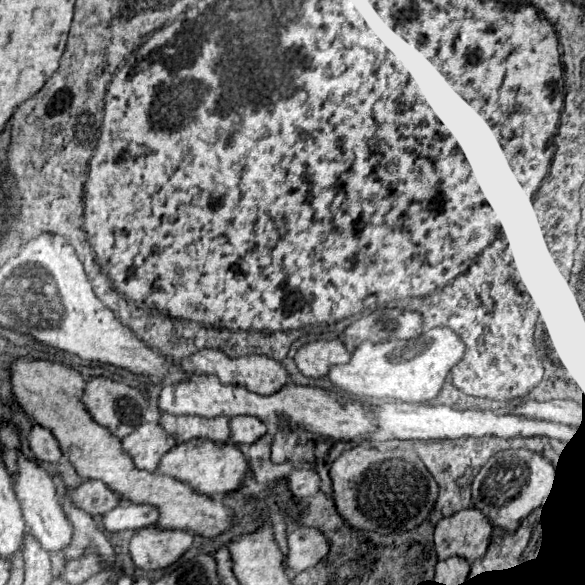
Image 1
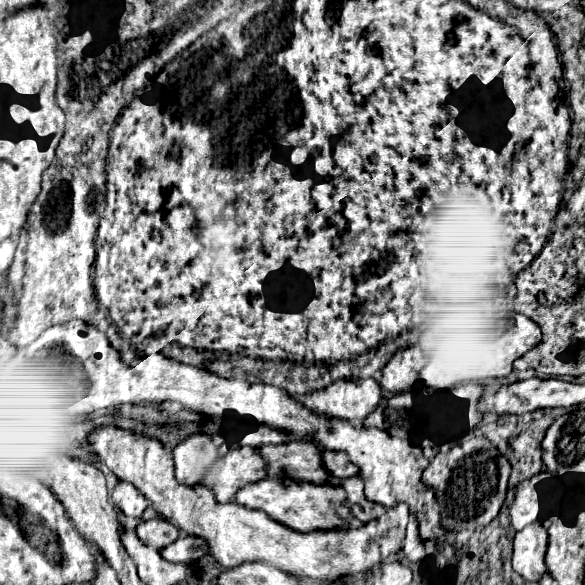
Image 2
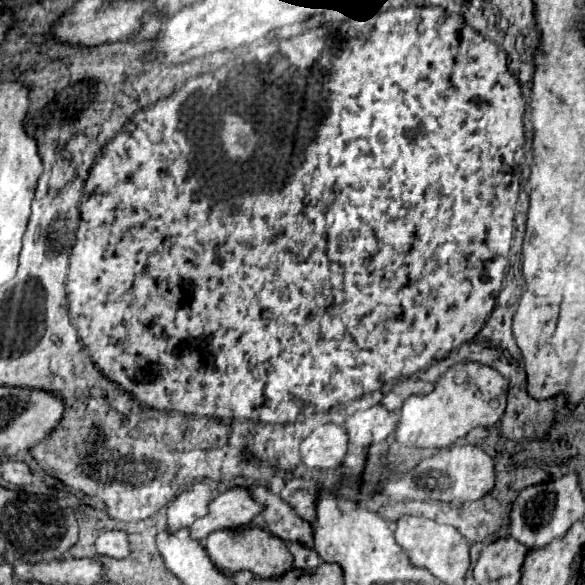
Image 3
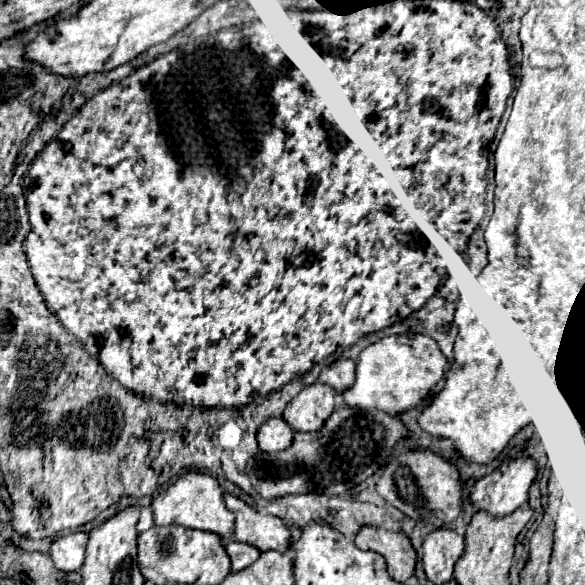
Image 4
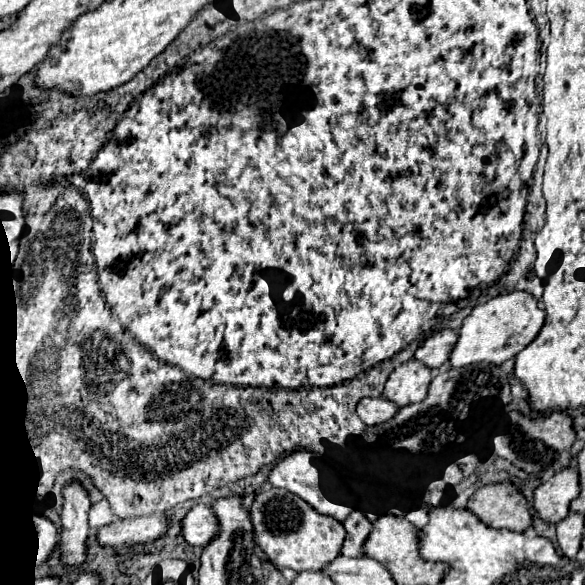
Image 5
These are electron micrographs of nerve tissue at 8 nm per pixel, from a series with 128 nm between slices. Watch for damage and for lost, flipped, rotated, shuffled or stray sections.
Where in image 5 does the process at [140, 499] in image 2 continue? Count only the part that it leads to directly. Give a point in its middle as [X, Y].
[201, 527]

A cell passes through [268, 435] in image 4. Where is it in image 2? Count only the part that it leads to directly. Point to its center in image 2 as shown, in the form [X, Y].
[346, 401]

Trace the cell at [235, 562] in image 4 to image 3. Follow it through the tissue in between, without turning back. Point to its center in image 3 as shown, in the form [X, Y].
[304, 559]

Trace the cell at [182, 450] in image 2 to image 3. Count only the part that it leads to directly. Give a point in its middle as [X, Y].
[189, 560]

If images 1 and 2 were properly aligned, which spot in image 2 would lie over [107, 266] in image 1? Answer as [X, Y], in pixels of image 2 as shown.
[135, 326]

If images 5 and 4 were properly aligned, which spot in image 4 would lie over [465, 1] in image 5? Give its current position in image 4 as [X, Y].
[446, 43]

